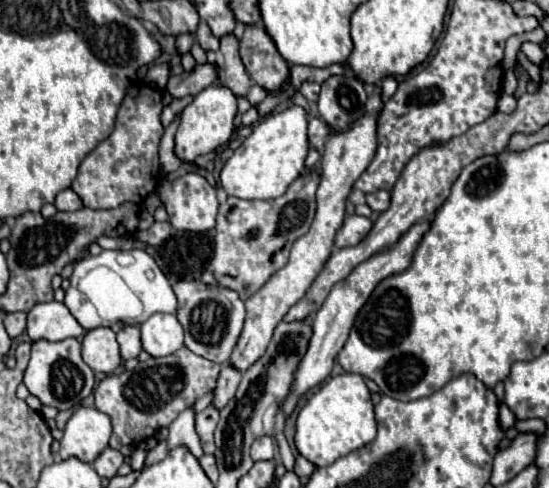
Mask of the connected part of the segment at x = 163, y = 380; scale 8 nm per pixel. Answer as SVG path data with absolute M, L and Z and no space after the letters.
M182 347L172 355L150 357L148 361L140 361L134 369L122 369L120 373L104 377L94 389L94 397L96 407L112 417L114 431L110 447L136 447L138 443L154 437L162 427L168 427L186 407L190 407L190 403L216 387L218 371L218 363Z

